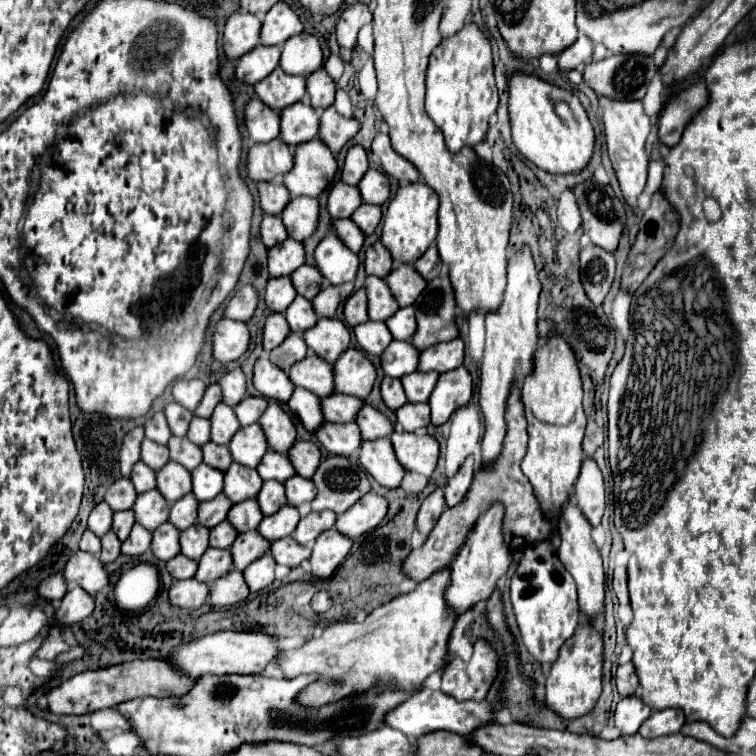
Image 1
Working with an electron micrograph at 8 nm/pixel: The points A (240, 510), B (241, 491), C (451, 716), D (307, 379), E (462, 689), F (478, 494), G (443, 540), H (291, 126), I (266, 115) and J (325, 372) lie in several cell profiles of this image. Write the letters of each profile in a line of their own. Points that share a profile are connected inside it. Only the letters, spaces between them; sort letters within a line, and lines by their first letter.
A
B
C
D J
E
F G
H
I

